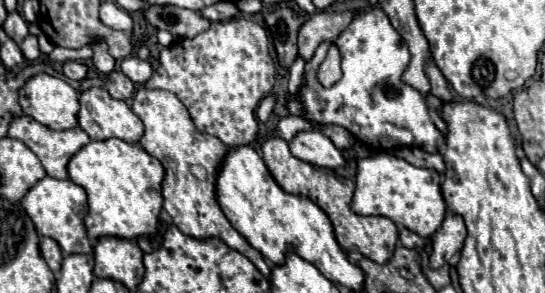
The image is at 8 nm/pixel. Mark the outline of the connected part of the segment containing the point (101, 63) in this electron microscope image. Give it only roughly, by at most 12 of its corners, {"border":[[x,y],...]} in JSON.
{"border":[[94,41],[96,69],[112,73],[116,61],[108,53],[108,47]]}

